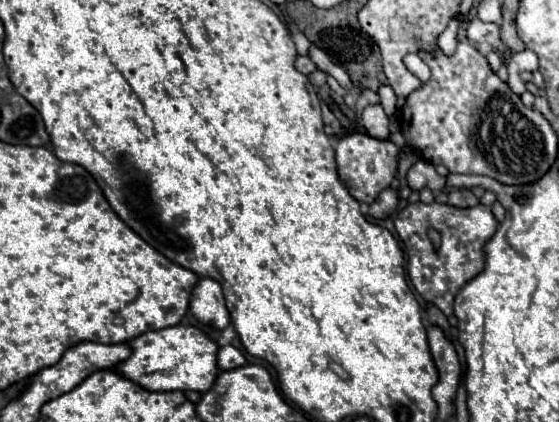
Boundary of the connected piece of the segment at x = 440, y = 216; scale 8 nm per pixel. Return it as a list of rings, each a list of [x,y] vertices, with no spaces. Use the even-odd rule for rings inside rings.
[[[415,202],[403,208],[395,218],[395,230],[409,248],[407,272],[415,290],[433,306],[437,306],[445,316],[453,316],[453,296],[457,290],[475,278],[483,270],[483,244],[495,234],[497,220],[491,206],[477,204],[473,208],[455,208],[451,204],[423,204]],[[429,228],[441,234],[441,246],[433,248],[429,238]]]

